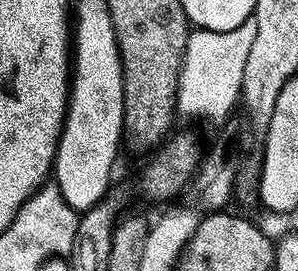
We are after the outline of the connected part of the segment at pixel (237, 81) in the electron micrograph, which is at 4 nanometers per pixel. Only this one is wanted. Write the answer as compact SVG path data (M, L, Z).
M254 20L224 33L210 33L200 28L188 32L183 65L179 68L179 85L175 91L175 103L180 114L223 119L234 105L236 108L240 100L241 79L245 75L245 59L249 59L254 34Z

